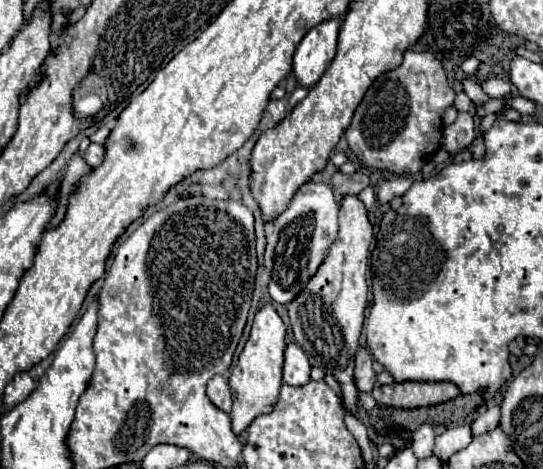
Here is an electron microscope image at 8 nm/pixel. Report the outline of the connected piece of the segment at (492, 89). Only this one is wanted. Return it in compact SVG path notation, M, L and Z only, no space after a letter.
M498 78L488 80L486 84L482 84L482 88L484 88L484 92L486 92L488 96L492 96L492 98L512 96L512 90L514 90L510 82L506 82L506 80L498 80Z

